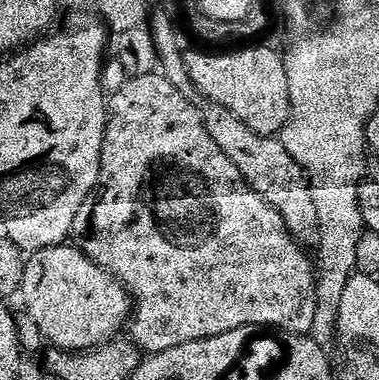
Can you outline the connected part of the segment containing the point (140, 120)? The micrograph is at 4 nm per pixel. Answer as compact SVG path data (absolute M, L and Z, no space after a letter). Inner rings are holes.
M158 72L131 78L124 84L124 88L120 88L120 92L109 95L100 176L84 204L80 204L80 212L76 212L72 242L99 268L117 278L130 293L132 317L128 323L128 334L135 345L147 355L159 354L168 348L176 348L180 344L196 340L208 340L212 336L224 336L224 332L236 332L236 328L245 326L264 326L271 330L306 336L312 328L312 320L316 320L318 279L315 263L306 259L306 254L302 251L305 249L290 233L282 217L255 190L250 189L250 185L242 179L236 166L224 156L224 152L212 137L208 136L199 109L189 103Z

